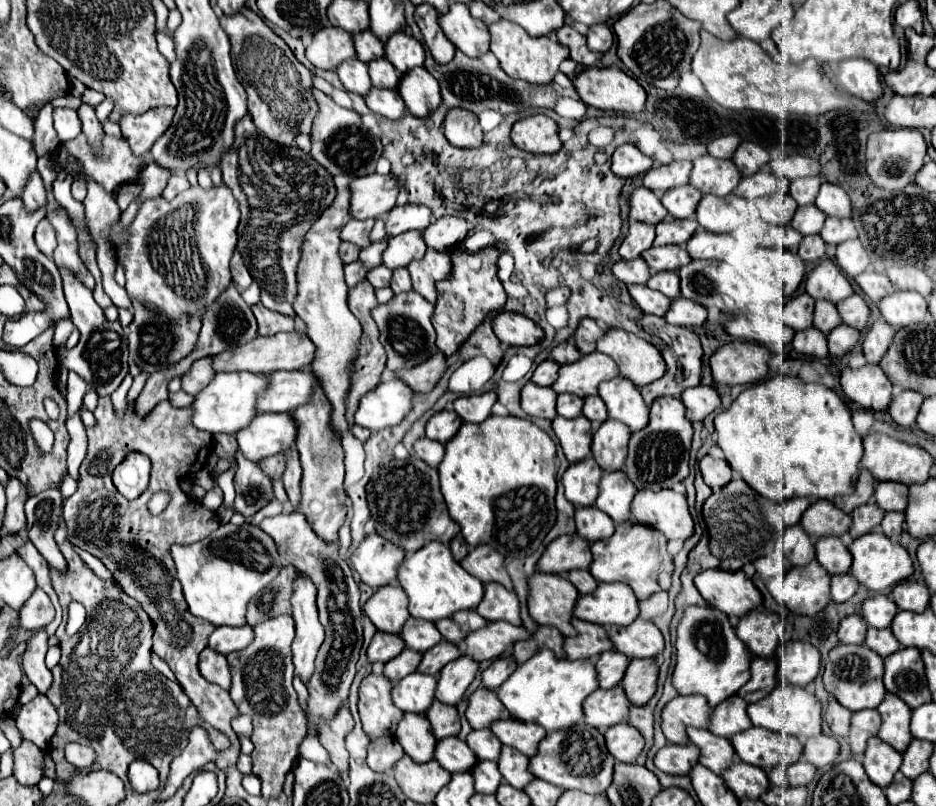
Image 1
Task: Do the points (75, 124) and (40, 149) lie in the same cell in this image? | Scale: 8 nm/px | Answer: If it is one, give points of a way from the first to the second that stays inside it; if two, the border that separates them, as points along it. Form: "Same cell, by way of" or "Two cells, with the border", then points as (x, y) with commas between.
Two cells, with the border (54, 108), (54, 111), (52, 112), (52, 118), (54, 128), (57, 132), (61, 145)

